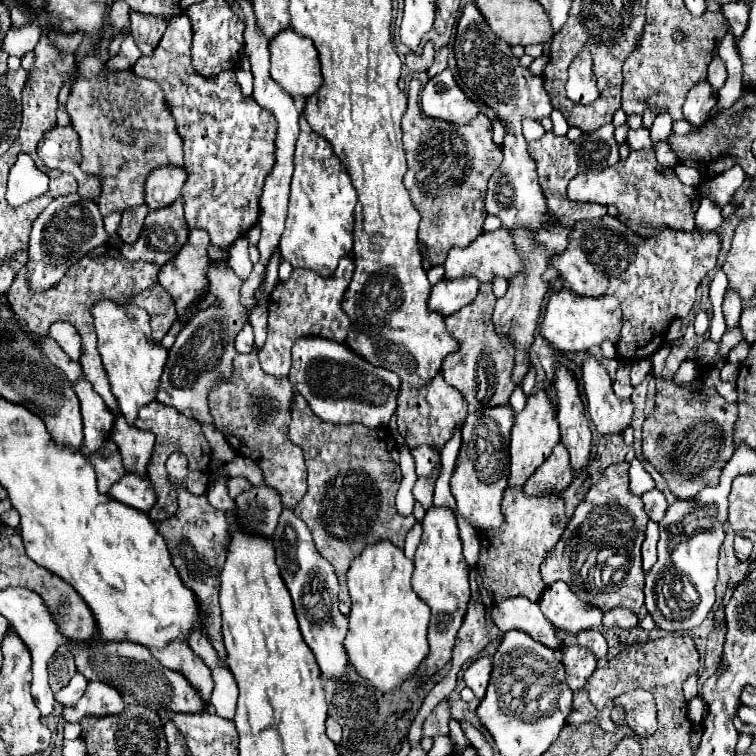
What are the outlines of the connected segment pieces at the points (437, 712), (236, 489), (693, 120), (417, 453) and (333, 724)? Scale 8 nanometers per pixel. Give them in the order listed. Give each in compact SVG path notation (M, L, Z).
M446 702L438 704L432 714L422 724L422 736L440 736L448 734L448 720L450 720L450 706Z
M230 478L230 480L226 482L226 486L228 486L228 494L230 494L230 498L236 498L240 492L248 490L252 484L250 484L246 478Z
M708 80L698 82L690 92L688 98L684 102L684 118L692 124L692 126L700 126L706 122L708 112L712 110L712 106L716 104L716 92L710 86Z
M416 446L410 450L414 464L416 464L416 474L418 476L428 476L432 474L432 468L440 464L440 454L432 446Z
M328 718L326 720L326 734L328 734L328 738L332 740L332 742L340 742L342 740L342 728L340 728L340 724L334 720L334 718Z

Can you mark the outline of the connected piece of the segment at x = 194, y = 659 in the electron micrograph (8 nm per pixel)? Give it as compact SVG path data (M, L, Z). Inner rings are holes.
M170 642L164 650L152 650L152 656L166 668L176 670L184 674L190 684L200 692L206 704L210 704L210 694L214 690L214 680L210 668L204 664L202 658L198 658L186 642Z

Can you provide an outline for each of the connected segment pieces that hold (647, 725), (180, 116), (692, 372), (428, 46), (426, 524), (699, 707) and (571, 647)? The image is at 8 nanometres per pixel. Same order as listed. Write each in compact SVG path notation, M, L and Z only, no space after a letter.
M630 690L614 700L614 706L626 714L628 726L638 736L652 736L656 732L656 702L646 690Z
M180 14L168 22L154 54L138 58L132 70L136 76L150 78L162 86L184 140L188 182L182 200L188 226L206 230L212 244L228 250L236 238L244 236L258 222L262 186L276 162L276 122L252 98L242 100L234 70L224 70L216 78L198 76L190 62L190 48L190 20L186 14Z
M686 360L686 362L682 362L682 366L680 366L680 370L676 372L676 376L674 376L674 380L680 384L684 384L684 382L690 382L692 378L696 376L696 362L692 362L692 360Z
M426 42L422 52L420 54L414 54L410 52L406 58L404 58L404 64L406 64L406 70L408 72L424 72L434 60L434 48L432 48L432 42Z
M430 508L422 520L422 542L414 556L414 574L412 588L414 592L430 606L430 626L428 626L428 658L424 658L424 670L418 670L418 680L424 684L430 676L442 670L450 662L456 634L464 622L466 606L470 600L468 584L468 566L462 556L462 542L458 538L456 518L450 508Z
M696 696L690 704L688 704L688 716L692 718L692 724L698 726L702 722L702 716L704 716L704 702Z
M564 644L562 662L566 668L566 682L572 690L580 690L586 686L588 676L596 670L596 658L590 650L584 650L578 644Z

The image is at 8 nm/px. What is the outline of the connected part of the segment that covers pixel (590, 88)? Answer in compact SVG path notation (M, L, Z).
M584 50L572 60L568 68L566 96L576 104L592 104L598 94L596 76L592 72L592 56L588 54L588 50Z

